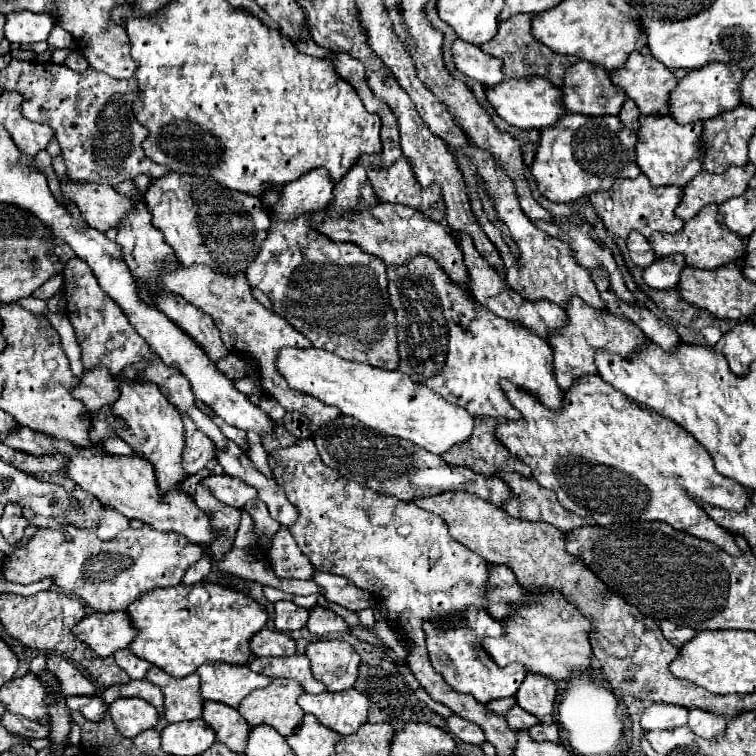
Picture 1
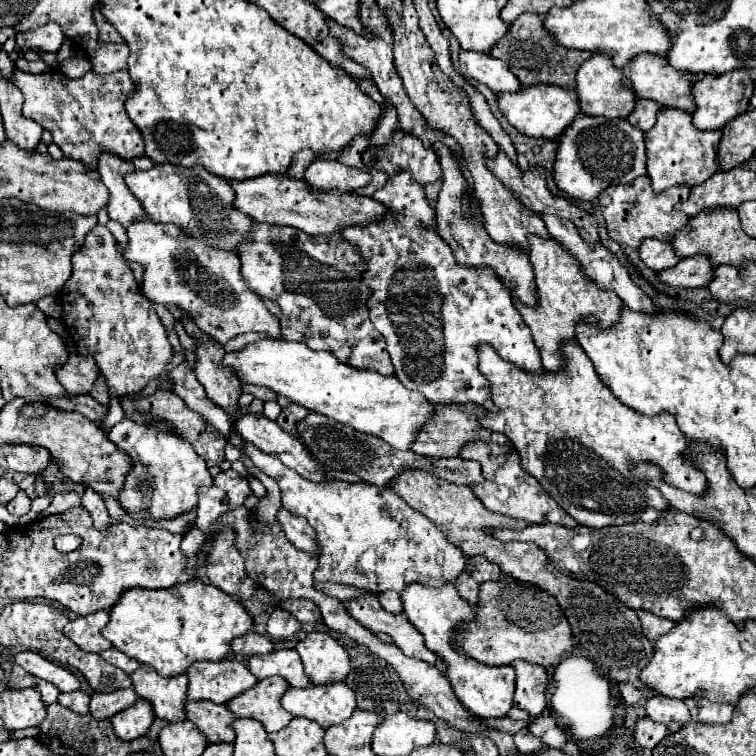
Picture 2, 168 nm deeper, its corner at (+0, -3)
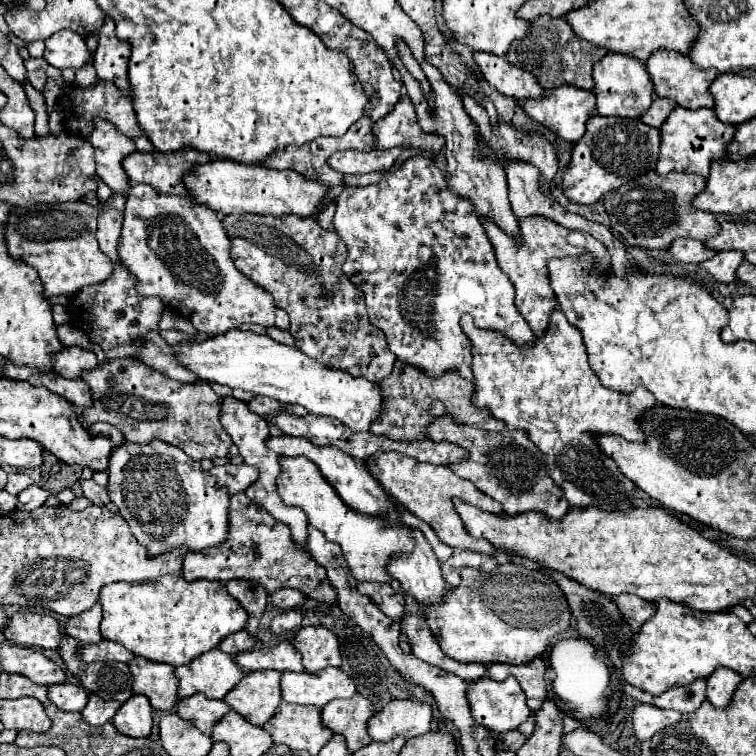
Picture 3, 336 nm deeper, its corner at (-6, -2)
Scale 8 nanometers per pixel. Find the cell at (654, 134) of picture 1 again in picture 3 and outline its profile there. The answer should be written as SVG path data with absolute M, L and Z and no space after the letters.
M676 106L660 128L660 154L656 172L660 176L666 176L668 172L694 172L702 178L708 178L712 162L726 158L726 146L734 138L734 130L736 128L732 124L722 124L710 108L688 110Z

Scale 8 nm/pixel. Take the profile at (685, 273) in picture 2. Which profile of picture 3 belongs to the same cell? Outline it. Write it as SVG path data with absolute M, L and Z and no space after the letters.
M718 252L714 258L698 264L700 268L704 268L716 282L734 282L736 278L736 268L742 262L742 254L738 252Z

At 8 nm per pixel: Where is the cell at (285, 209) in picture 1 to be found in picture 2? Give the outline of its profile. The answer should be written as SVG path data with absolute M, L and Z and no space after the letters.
M316 159L306 169L306 183L314 189L340 189L340 191L354 191L370 183L372 175L358 167L348 167L334 159Z

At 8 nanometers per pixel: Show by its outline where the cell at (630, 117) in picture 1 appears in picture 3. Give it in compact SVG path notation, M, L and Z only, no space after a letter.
M654 98L652 106L644 112L644 116L640 118L644 124L652 126L652 128L660 128L664 124L664 120L668 118L668 114L676 108L676 102L670 98Z

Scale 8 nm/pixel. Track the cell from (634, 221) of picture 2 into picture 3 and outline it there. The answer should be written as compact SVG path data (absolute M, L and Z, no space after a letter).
M654 170L646 172L642 178L620 186L604 196L604 208L610 216L612 228L630 244L638 248L666 248L676 238L694 238L706 240L718 234L718 220L702 210L692 206L692 198L704 190L706 180L698 174L674 172L666 178L660 178Z

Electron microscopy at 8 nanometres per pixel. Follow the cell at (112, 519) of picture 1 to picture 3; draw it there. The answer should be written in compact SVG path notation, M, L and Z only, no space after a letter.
M84 480L82 482L82 490L84 490L84 496L96 506L106 506L110 502L106 488L98 486L94 480Z

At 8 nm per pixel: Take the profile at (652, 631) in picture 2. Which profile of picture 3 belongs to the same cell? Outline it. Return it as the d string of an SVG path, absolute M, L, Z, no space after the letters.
M622 594L622 598L614 598L614 602L618 602L622 614L626 614L626 620L630 622L632 630L638 630L656 612L656 608L654 608L652 602L646 602L642 598L634 596L634 594L626 594L626 596Z

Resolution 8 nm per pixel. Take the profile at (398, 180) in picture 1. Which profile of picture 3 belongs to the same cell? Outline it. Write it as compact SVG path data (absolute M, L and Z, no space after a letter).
M402 96L398 106L394 106L390 114L374 122L372 134L374 134L374 150L402 146L402 148L420 148L424 152L436 154L444 148L442 138L420 130L416 122L414 104L410 102L408 96Z

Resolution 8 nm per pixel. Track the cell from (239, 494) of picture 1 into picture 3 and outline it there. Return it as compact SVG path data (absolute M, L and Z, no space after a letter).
M248 464L214 466L212 474L218 476L220 484L226 486L230 496L234 496L236 492L244 492L250 484L254 484L258 480L258 470L254 470L254 466L248 466Z

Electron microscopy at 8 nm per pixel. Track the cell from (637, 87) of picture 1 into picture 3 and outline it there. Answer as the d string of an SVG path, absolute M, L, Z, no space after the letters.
M656 50L648 60L646 60L646 72L650 74L654 82L654 92L662 98L672 98L678 106L682 108L712 108L714 98L708 92L708 86L712 80L718 76L716 70L702 70L690 62L688 56L680 52L670 52L670 50Z

